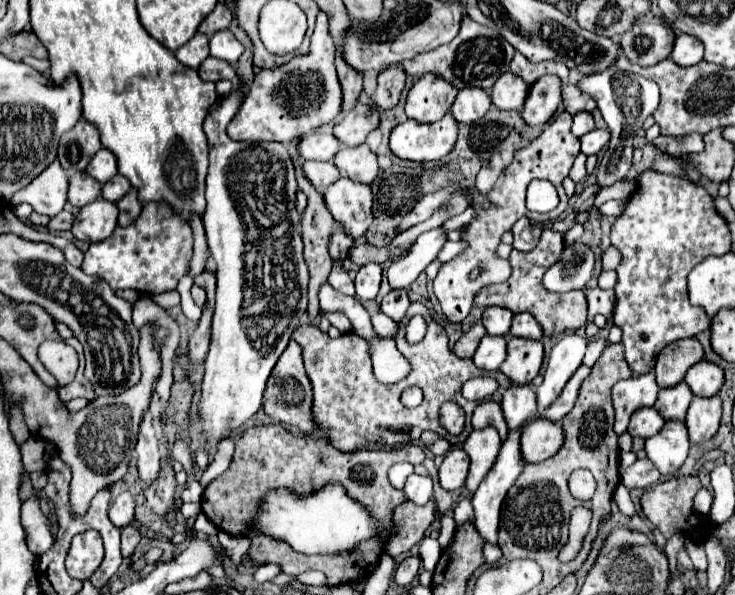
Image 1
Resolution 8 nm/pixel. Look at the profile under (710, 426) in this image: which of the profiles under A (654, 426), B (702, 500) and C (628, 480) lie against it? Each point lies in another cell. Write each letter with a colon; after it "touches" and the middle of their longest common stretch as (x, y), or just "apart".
A: apart
B: apart
C: apart

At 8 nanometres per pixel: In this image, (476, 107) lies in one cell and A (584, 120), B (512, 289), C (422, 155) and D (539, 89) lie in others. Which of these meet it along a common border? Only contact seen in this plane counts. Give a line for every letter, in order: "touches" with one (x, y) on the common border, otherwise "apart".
A: apart
B: apart
C: touches (453, 117)
D: apart

